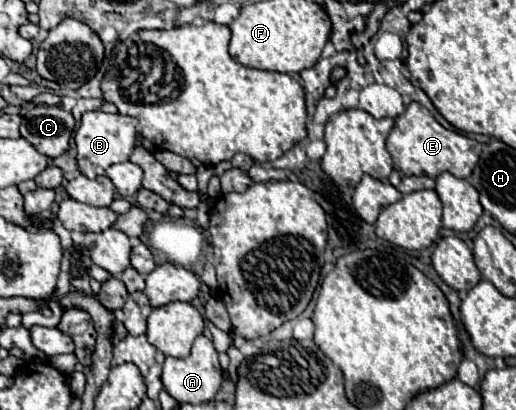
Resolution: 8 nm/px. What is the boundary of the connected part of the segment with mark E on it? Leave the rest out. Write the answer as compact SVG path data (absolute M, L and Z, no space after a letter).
M411 103L405 113L395 119L395 127L387 137L387 151L391 153L395 167L405 175L425 173L427 177L437 179L447 171L459 179L467 179L479 161L481 143L465 137L463 133L445 129L425 107L421 107L419 103Z

